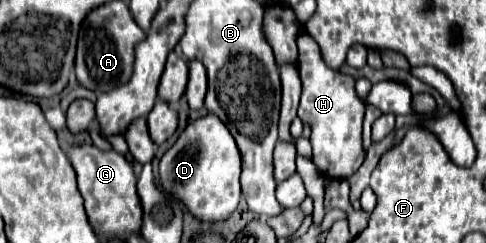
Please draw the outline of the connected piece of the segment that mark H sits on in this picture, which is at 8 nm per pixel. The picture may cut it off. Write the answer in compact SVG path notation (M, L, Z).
M308 34L297 36L299 75L303 81L299 119L311 127L313 163L329 179L349 179L363 163L363 115L365 105L355 93L355 79L325 65L317 41Z

